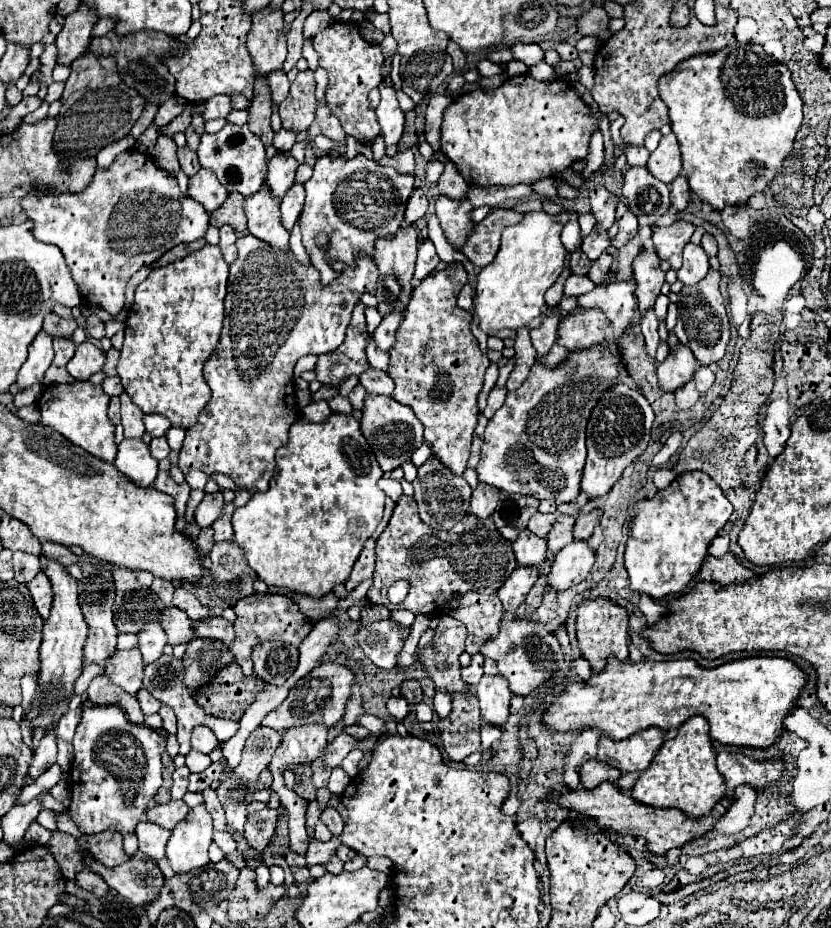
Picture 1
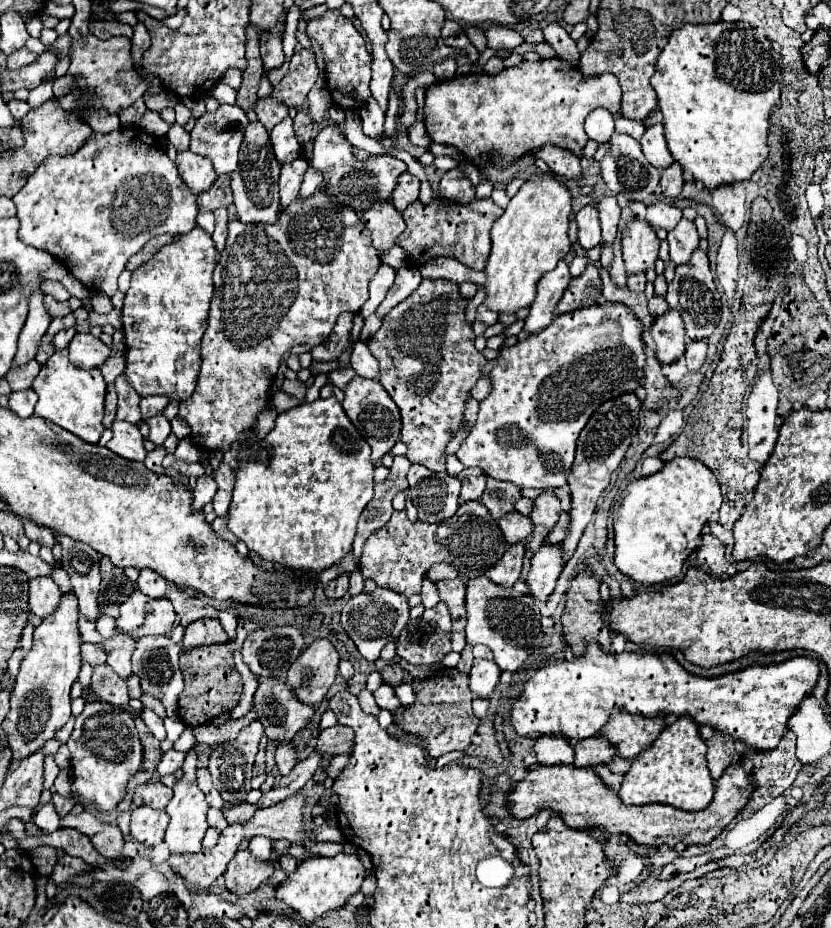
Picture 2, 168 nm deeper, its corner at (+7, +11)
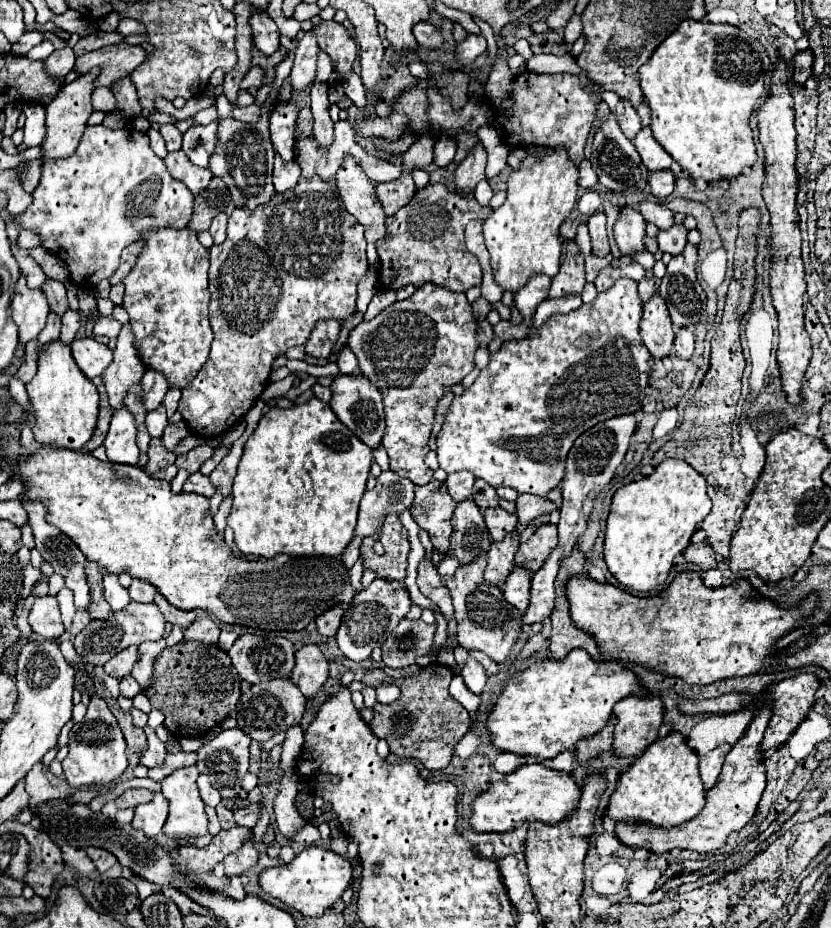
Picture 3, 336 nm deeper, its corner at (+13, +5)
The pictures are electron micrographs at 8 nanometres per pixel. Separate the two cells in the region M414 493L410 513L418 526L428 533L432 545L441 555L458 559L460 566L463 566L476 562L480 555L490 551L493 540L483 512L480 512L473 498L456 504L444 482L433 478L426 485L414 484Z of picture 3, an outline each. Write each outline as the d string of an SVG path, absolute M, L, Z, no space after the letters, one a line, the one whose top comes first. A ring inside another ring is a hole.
M433 479L426 485L414 484L414 500L410 513L426 533L434 548L444 555L450 548L452 534L452 515L457 507L442 481Z
M473 498L457 504L451 524L450 548L445 556L458 559L460 566L463 566L476 562L480 555L490 551L493 540L486 527L483 512L480 512Z

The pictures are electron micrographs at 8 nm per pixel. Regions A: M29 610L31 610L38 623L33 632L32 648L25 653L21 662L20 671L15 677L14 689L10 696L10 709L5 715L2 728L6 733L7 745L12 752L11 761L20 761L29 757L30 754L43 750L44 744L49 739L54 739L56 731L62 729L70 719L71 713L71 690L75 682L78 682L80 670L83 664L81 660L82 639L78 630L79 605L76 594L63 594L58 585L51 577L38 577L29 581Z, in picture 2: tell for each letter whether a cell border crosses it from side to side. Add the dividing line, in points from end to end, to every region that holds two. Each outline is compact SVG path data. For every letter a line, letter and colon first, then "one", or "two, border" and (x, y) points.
A: two, border (63, 594), (54, 612), (38, 621)

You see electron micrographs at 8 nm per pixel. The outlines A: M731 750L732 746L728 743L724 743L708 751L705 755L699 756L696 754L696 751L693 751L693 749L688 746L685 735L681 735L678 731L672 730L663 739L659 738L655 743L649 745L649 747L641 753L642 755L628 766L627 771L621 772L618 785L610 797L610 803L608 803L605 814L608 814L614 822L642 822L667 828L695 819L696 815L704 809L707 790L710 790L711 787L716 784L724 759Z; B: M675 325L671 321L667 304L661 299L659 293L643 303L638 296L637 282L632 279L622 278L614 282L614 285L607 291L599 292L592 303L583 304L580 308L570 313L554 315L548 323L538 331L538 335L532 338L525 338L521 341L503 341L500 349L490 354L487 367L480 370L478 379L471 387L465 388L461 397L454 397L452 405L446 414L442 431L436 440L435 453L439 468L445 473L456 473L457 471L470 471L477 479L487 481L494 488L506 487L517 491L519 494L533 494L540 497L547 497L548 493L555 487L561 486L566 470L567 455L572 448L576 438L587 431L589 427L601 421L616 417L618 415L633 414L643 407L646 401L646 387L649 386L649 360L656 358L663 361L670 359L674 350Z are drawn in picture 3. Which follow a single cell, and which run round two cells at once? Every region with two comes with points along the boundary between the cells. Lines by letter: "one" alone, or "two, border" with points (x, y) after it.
A: two, border (699, 756), (698, 774), (702, 786), (706, 790)
B: two, border (643, 303), (639, 333), (651, 357)

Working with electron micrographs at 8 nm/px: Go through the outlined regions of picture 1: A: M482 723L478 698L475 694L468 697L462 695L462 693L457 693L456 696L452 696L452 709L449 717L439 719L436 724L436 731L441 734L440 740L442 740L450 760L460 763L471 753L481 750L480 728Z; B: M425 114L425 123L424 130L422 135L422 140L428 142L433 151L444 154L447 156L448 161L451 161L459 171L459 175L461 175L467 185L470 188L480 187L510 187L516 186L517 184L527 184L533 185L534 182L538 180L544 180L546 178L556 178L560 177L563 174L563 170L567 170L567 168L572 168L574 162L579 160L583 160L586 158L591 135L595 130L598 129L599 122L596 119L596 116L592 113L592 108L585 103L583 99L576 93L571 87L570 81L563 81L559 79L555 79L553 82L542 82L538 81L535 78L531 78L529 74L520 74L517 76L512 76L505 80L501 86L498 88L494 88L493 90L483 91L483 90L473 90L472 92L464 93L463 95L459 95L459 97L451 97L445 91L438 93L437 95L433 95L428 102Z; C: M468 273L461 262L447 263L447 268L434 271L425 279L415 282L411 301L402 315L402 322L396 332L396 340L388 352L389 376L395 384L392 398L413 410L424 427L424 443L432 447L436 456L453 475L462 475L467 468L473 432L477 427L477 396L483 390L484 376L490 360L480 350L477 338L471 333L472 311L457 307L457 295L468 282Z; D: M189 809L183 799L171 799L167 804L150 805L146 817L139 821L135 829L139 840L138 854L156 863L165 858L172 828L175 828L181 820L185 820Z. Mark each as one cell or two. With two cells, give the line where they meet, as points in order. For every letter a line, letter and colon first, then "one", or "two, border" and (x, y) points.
A: one
B: two, border (454, 99), (442, 113), (442, 122), (439, 129), (440, 150)
C: one
D: two, border (144, 818), (157, 824), (170, 831)

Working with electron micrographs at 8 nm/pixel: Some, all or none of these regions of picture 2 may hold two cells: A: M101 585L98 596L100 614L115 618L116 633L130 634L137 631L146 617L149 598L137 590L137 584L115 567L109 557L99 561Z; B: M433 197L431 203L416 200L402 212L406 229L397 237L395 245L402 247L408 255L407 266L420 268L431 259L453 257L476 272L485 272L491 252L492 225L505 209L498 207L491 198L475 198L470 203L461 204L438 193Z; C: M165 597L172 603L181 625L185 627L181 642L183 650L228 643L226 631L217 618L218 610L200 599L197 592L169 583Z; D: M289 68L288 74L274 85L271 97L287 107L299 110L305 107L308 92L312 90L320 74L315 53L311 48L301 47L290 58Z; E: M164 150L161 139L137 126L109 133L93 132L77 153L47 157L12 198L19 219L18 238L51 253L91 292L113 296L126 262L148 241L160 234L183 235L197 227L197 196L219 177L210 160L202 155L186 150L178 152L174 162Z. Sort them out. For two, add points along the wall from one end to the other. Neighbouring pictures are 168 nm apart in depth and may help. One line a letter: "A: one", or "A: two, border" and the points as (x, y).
A: two, border (136, 590), (119, 605), (118, 616), (115, 618)
B: one
C: two, border (216, 618), (209, 616), (197, 618), (185, 628)
D: one
E: two, border (175, 161), (175, 167), (179, 176), (196, 196)

